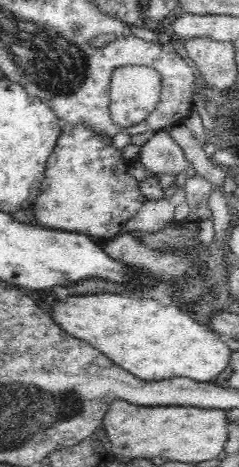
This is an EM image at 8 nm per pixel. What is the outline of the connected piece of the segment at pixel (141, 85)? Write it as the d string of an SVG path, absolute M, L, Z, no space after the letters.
M124 64L114 68L110 86L110 111L118 126L132 127L147 122L149 115L156 109L162 98L162 76L151 66Z

